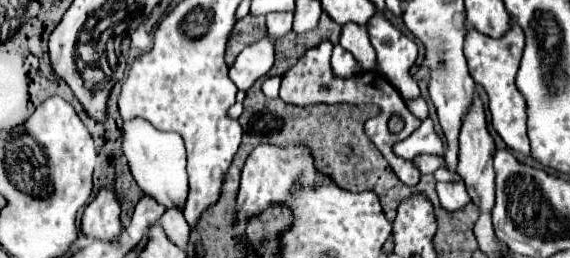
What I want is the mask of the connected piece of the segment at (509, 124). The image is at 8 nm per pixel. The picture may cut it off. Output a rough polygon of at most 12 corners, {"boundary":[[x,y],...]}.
{"boundary":[[467,27],[471,77],[487,91],[491,123],[529,155],[527,101],[515,85],[523,29],[495,41]]}

